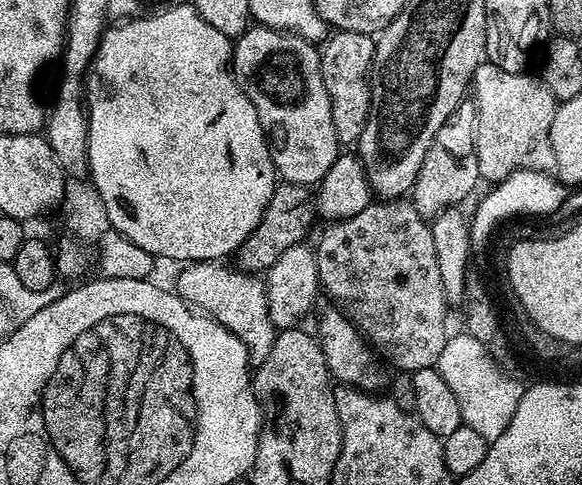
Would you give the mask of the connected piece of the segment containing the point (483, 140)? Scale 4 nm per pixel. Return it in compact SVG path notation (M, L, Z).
M488 60L483 61L474 73L472 97L478 105L476 120L476 156L478 172L490 184L502 182L510 173L520 169L541 171L554 170L554 153L552 152L552 120L556 109L556 100L541 77L530 75L530 72L513 74L504 72L504 68L494 66Z

